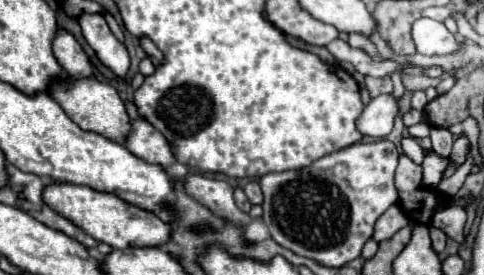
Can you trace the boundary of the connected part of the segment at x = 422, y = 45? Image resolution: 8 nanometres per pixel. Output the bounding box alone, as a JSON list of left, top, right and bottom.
[412,18,460,56]

